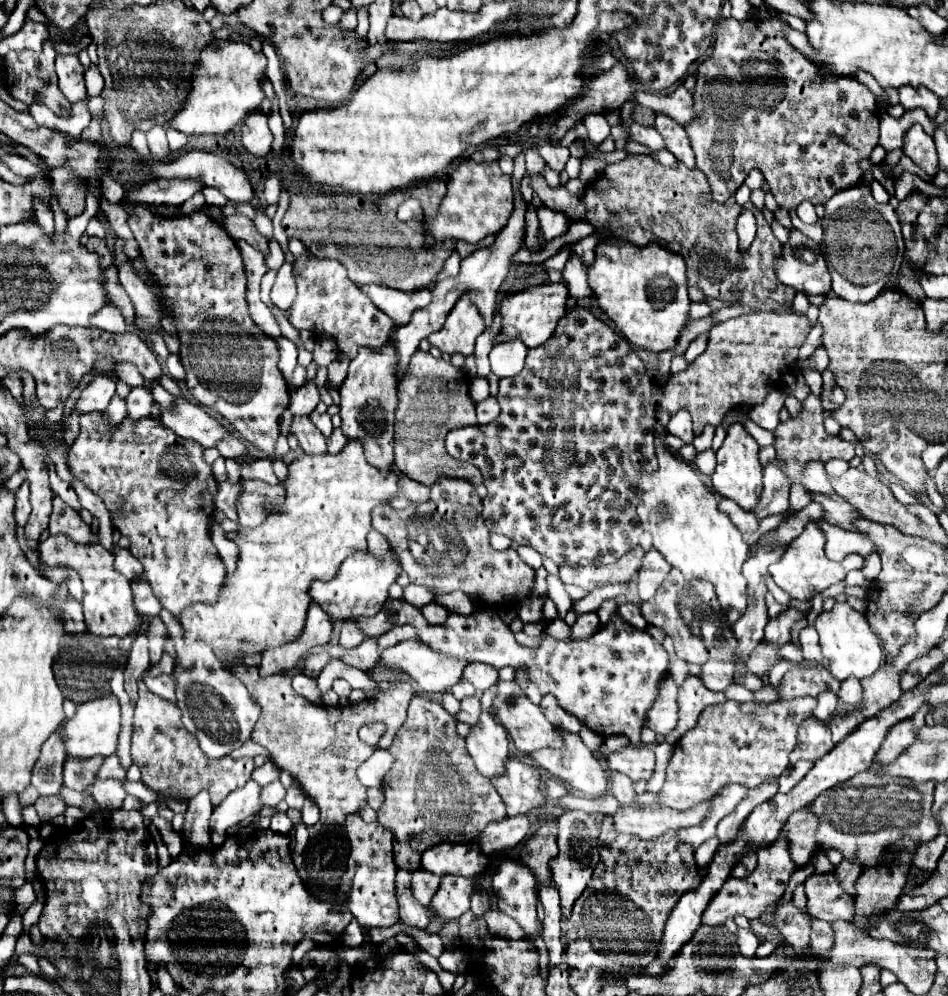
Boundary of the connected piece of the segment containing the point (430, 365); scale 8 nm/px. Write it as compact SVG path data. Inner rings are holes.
M417 350L411 356L409 372L401 378L401 384L399 384L399 408L395 418L395 466L407 478L427 486L431 486L437 478L445 474L463 474L455 478L473 482L479 496L485 498L487 488L483 484L483 476L473 476L471 464L451 458L443 444L443 436L449 430L477 424L475 402L469 396L469 380L465 378L461 370L451 366L453 366L451 362L445 362L443 358L435 358L431 356L431 352ZM431 420L437 420L437 422L431 422ZM465 466L469 466L469 470L465 470Z

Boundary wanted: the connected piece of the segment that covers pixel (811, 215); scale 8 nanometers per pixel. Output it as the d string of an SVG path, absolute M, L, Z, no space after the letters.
M806 200L797 206L797 216L799 216L805 224L815 224L818 221L815 206Z

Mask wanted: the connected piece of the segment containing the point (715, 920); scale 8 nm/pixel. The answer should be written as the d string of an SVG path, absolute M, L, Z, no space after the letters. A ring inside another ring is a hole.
M769 844L757 848L757 868L747 878L727 878L721 890L711 898L709 906L703 912L703 924L709 926L721 926L727 918L733 918L737 914L743 914L747 918L759 918L769 906L777 904L783 898L783 892L787 888L787 882L791 874L795 872L795 862L791 860L789 848L785 844Z

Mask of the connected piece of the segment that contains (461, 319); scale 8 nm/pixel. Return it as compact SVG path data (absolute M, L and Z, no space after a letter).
M463 294L453 310L447 314L445 324L441 330L433 332L427 340L437 346L441 352L453 354L461 352L465 356L473 354L475 338L485 330L483 318L477 310L477 306L469 300L469 294Z

